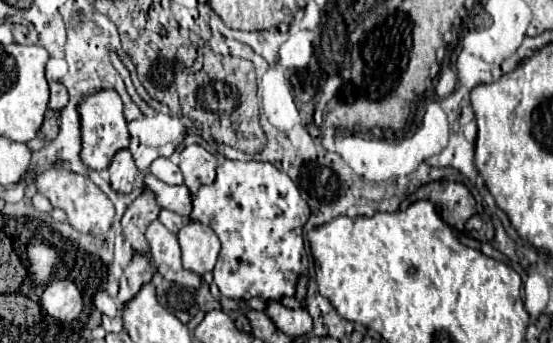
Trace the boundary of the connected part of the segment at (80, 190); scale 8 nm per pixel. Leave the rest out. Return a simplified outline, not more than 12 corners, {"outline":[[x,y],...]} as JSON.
{"outline":[[49,169],[37,191],[79,233],[109,231],[115,209],[85,175]]}

